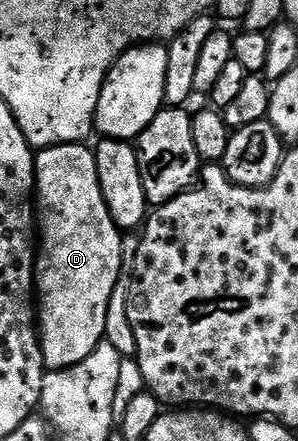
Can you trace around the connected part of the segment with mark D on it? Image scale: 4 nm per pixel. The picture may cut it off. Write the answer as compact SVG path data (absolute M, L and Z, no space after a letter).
M60 143L56 147L43 148L35 156L36 160L36 182L34 184L35 202L40 202L40 227L44 230L44 248L40 251L40 260L36 263L36 275L34 274L34 291L38 299L38 335L42 340L42 363L44 359L45 368L63 369L65 367L73 367L75 363L82 362L94 348L96 344L101 342L104 335L104 317L108 314L108 303L112 299L114 289L121 282L120 266L125 266L126 255L124 259L124 251L120 248L121 232L113 221L111 213L108 212L108 206L104 204L104 197L100 194L95 186L88 187L88 183L84 180L84 171L88 173L95 172L96 156L91 150L87 151L84 143Z

